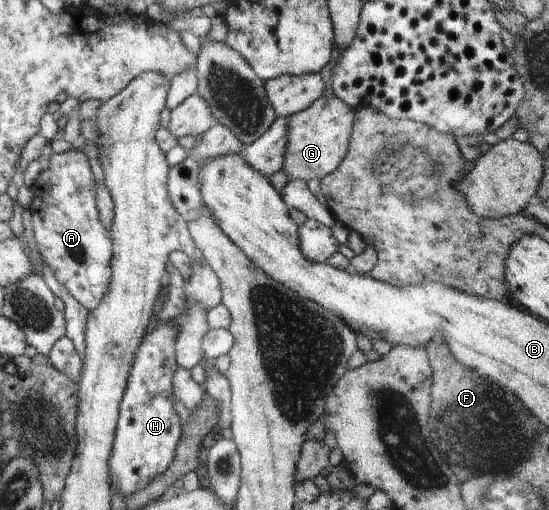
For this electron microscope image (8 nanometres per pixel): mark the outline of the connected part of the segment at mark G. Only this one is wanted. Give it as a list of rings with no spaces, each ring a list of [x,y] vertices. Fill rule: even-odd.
[[[319,97],[309,108],[288,117],[284,172],[290,179],[315,180],[331,174],[347,154],[355,124],[355,109],[339,98]]]

